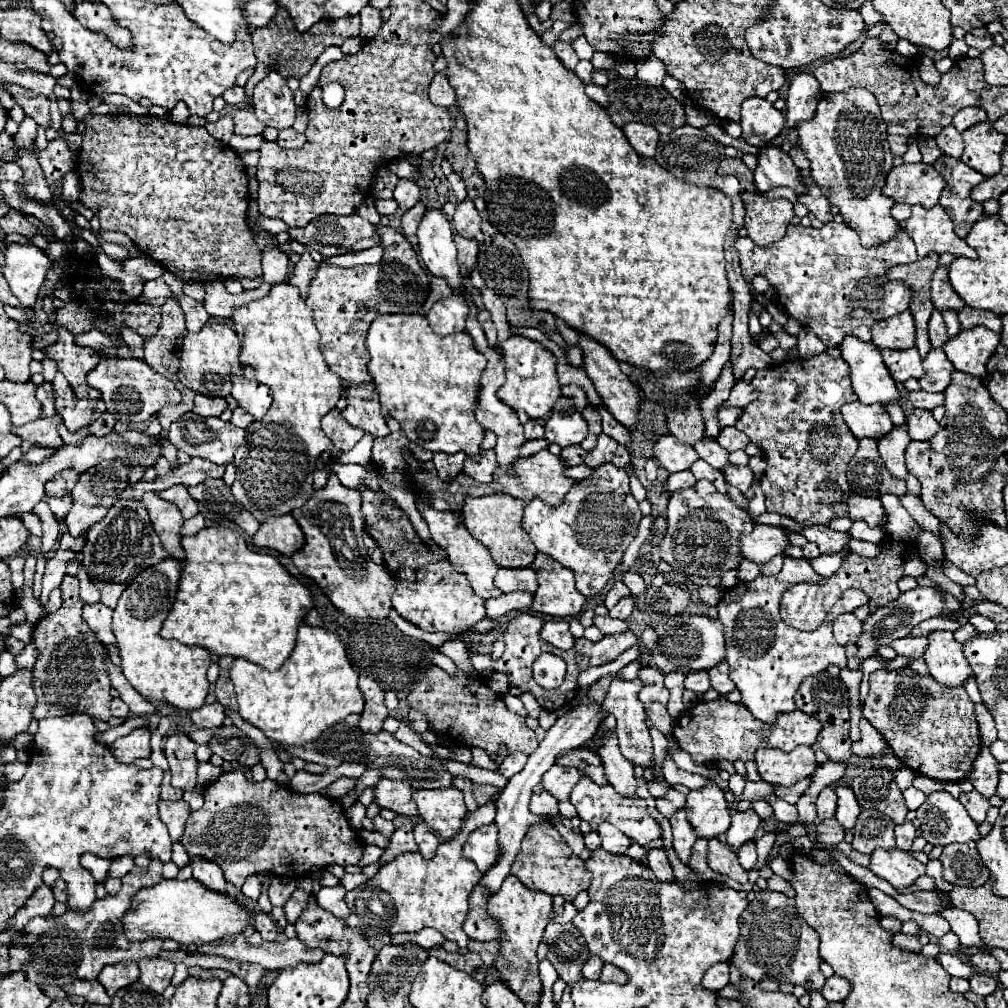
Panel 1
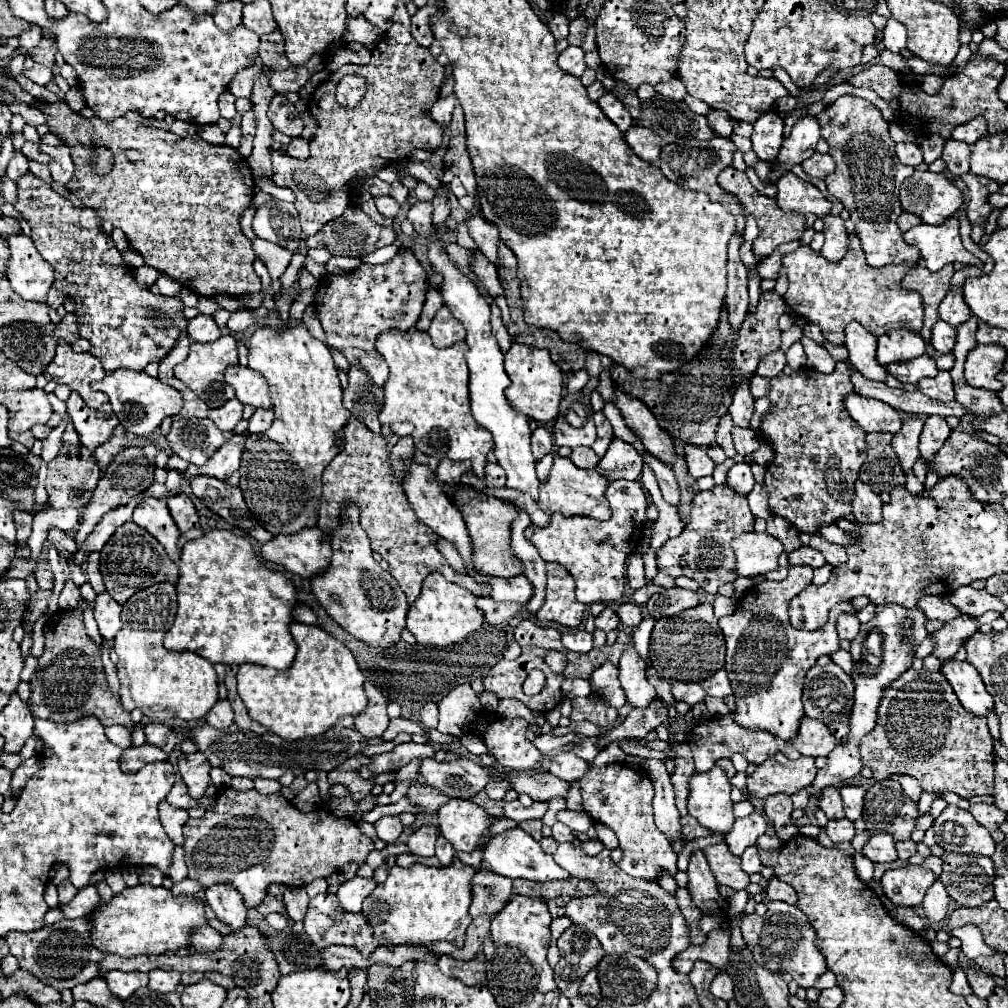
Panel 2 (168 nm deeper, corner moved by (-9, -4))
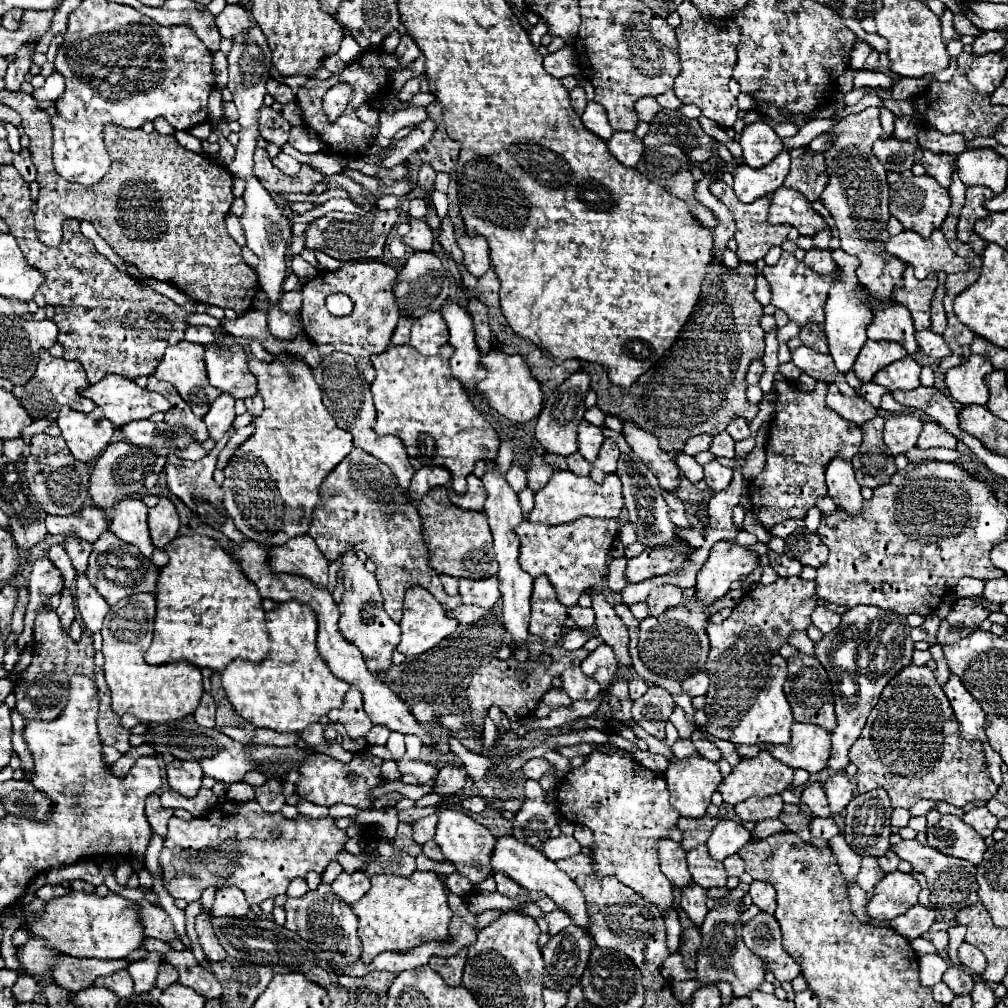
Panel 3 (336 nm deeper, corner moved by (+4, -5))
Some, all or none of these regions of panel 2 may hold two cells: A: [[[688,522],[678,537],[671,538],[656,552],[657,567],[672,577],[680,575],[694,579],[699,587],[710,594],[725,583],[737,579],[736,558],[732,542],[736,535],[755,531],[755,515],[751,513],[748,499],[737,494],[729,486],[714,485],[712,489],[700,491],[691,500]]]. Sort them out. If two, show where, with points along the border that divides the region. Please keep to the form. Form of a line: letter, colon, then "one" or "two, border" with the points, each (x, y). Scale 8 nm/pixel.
A: one

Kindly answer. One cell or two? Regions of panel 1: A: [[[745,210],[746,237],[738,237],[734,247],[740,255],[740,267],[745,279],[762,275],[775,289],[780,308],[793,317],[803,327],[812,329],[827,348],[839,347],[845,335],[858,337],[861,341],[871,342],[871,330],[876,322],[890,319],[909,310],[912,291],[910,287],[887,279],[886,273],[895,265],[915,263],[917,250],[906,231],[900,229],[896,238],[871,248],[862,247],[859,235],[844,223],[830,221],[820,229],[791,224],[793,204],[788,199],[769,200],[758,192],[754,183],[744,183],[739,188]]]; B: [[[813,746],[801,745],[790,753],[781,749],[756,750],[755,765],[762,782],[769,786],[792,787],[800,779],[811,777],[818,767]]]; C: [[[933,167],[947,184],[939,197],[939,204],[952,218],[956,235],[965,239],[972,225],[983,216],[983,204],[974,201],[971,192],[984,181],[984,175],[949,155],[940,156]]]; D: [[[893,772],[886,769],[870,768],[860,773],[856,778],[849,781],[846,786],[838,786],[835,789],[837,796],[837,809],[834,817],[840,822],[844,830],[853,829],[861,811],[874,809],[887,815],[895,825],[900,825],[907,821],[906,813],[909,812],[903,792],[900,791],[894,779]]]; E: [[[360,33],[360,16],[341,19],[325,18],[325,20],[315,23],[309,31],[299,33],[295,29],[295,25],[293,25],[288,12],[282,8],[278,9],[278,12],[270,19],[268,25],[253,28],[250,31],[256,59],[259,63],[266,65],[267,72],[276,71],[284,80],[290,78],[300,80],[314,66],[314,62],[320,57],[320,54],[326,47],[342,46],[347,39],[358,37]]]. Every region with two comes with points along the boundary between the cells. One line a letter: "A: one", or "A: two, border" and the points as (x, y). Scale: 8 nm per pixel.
A: two, border (790, 223), (778, 240), (766, 246), (759, 246), (746, 236)
B: one
C: one
D: two, border (849, 783), (855, 799), (863, 809)
E: one

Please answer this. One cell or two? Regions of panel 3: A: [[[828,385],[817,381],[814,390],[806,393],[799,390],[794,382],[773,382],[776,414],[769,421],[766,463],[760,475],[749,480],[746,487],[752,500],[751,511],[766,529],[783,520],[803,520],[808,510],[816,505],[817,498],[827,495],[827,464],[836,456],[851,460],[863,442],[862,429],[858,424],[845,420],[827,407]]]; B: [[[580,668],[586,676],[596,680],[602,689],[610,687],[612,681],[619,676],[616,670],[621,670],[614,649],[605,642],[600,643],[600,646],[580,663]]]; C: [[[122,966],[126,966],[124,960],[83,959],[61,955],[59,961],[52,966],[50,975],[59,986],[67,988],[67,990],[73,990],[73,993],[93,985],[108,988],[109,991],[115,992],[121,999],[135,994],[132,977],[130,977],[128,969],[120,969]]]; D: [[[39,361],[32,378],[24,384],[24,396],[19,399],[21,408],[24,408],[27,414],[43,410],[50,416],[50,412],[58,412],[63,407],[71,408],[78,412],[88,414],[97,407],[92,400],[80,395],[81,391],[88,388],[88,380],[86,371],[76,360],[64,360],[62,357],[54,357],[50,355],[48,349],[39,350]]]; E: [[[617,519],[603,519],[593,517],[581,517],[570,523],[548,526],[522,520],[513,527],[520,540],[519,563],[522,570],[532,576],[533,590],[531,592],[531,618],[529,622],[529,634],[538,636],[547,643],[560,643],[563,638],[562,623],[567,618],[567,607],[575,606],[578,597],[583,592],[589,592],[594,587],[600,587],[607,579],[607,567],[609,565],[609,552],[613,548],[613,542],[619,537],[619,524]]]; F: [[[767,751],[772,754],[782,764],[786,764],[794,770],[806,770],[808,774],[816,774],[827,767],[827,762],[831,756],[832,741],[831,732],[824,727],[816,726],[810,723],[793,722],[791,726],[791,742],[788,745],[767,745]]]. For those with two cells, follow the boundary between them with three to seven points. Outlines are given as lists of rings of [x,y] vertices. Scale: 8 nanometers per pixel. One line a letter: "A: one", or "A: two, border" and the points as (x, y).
A: one
B: one
C: two, border (120, 970), (117, 969), (107, 975), (100, 975), (93, 984)
D: one
E: two, border (534, 578), (543, 574), (552, 586), (555, 597), (566, 607)
F: one

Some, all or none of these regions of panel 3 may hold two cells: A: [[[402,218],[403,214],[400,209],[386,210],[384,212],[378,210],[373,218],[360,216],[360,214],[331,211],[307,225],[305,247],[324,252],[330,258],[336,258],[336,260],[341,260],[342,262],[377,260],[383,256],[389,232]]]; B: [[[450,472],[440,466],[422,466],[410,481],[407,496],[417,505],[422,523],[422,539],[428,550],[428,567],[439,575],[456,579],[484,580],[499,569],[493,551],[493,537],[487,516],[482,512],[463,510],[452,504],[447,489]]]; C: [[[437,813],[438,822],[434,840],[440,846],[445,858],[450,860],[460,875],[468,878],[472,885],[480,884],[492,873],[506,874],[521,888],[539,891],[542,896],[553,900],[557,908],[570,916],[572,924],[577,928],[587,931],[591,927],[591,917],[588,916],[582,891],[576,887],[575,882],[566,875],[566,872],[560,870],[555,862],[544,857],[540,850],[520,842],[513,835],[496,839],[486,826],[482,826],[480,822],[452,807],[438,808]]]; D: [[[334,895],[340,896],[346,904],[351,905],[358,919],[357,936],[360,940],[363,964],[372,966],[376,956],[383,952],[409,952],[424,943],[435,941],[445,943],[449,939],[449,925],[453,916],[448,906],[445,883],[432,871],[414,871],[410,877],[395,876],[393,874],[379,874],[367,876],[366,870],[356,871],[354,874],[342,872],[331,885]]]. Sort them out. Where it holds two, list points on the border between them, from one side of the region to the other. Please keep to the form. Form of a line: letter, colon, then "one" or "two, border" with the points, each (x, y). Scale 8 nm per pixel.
A: one
B: two, border (447, 486), (437, 485), (432, 487), (416, 504)
C: two, border (497, 839), (490, 858), (493, 872)
D: two, border (370, 877), (370, 887), (351, 905)

